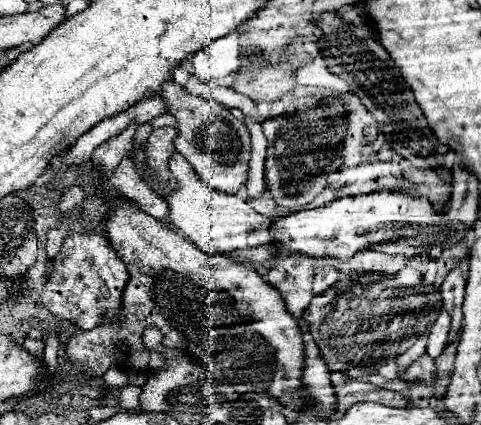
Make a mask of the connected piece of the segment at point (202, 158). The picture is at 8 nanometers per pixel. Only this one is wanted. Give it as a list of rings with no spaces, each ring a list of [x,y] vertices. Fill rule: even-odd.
[[[169,80],[161,86],[161,100],[167,104],[167,112],[173,114],[177,120],[177,152],[187,158],[187,162],[207,186],[227,194],[235,194],[245,184],[249,170],[247,164],[251,158],[251,138],[247,126],[237,120],[225,106],[201,96],[187,94],[187,90],[175,80]]]

